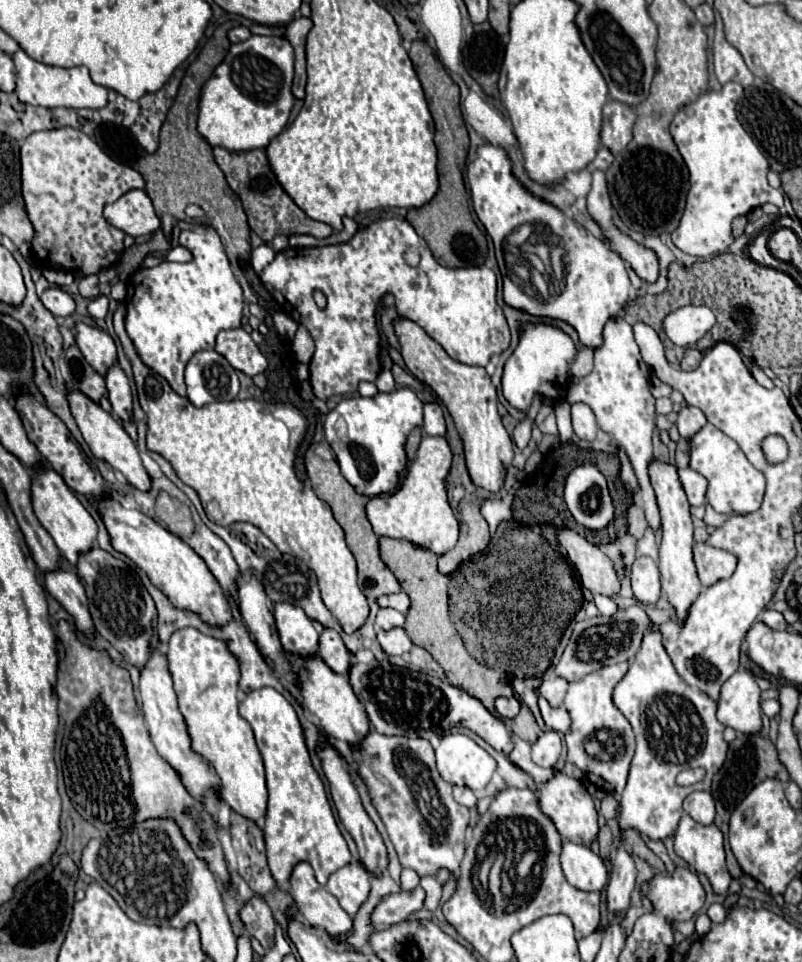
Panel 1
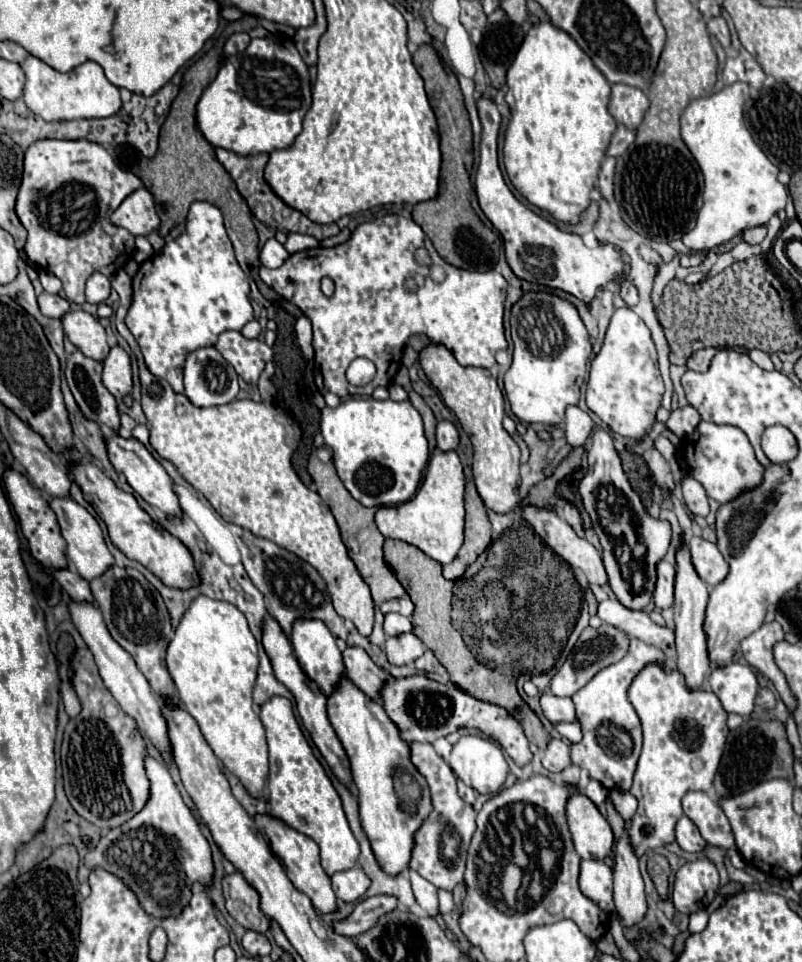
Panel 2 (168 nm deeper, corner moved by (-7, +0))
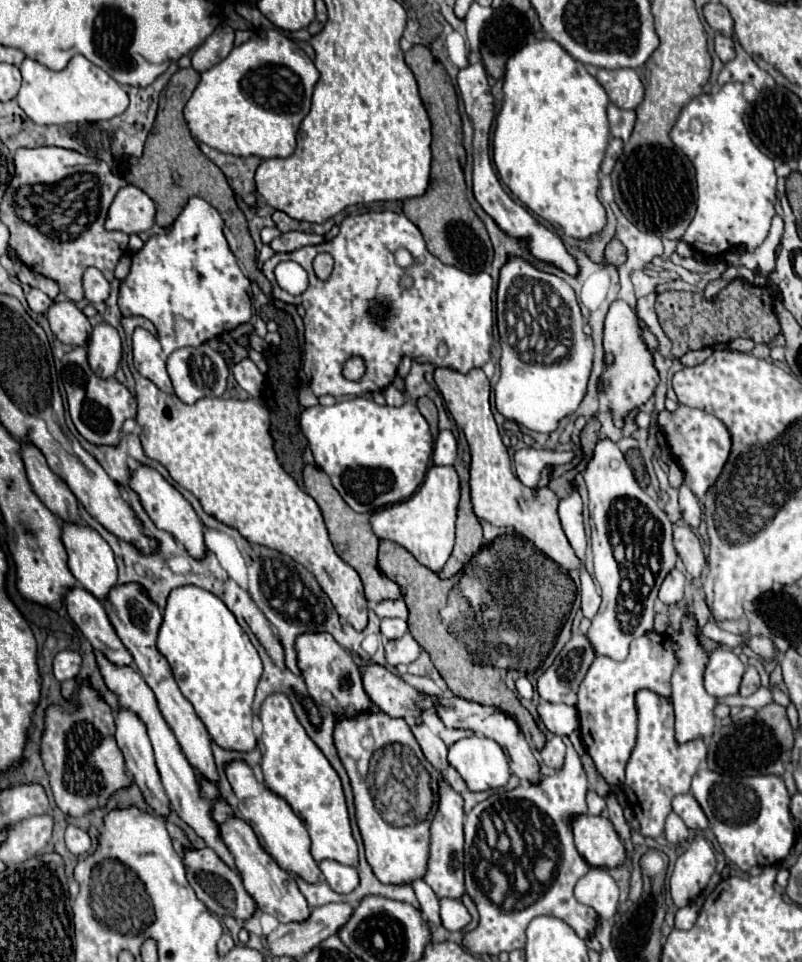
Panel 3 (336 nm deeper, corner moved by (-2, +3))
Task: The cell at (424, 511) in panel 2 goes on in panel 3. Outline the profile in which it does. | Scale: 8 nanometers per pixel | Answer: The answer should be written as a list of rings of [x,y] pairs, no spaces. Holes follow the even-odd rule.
[[[430,466],[414,496],[374,512],[370,524],[378,538],[404,546],[416,560],[420,560],[420,564],[440,572],[454,548],[454,522],[459,500],[460,480],[454,466]]]

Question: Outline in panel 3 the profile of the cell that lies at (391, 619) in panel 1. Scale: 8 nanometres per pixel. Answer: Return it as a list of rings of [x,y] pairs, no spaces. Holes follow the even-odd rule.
[[[382,618],[382,634],[386,638],[390,638],[390,640],[400,638],[406,630],[408,630],[406,620],[402,620],[402,618]]]

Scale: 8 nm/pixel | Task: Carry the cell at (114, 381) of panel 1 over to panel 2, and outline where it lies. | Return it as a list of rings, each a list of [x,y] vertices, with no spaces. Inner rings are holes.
[[[115,345],[103,359],[103,385],[115,399],[123,399],[131,391],[131,363],[123,347]]]

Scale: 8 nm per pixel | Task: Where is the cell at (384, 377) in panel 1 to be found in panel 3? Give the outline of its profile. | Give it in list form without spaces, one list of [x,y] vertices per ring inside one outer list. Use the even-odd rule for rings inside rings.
[[[390,384],[390,386],[386,386],[386,388],[382,390],[382,394],[384,394],[384,398],[386,398],[386,404],[388,404],[388,406],[402,406],[402,404],[406,402],[404,394],[402,394],[400,390],[396,390],[392,384]]]

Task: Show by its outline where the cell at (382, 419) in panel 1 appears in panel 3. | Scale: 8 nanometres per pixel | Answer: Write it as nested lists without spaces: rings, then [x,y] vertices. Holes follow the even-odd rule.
[[[358,396],[352,400],[336,402],[334,406],[318,404],[302,412],[300,426],[314,452],[316,466],[330,476],[334,488],[340,492],[344,502],[354,512],[374,512],[380,510],[380,506],[388,506],[394,502],[402,502],[404,498],[410,498],[416,492],[416,488],[422,484],[424,474],[430,466],[434,440],[424,416],[418,412],[416,404],[412,402],[392,408],[392,406],[380,406],[370,398]]]

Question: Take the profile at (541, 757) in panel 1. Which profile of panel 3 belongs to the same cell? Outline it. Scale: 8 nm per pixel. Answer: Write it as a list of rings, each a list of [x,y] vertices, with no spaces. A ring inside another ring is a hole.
[[[554,736],[552,740],[548,740],[546,746],[540,752],[544,764],[550,766],[550,768],[554,768],[554,770],[558,770],[564,764],[564,754],[566,754],[566,746],[564,746],[564,742],[562,742],[560,736]]]

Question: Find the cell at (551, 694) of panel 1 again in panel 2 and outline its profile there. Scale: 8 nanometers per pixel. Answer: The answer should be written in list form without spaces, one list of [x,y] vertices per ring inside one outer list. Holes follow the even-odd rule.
[[[543,693],[541,695],[541,709],[543,709],[543,715],[553,725],[577,721],[575,707],[573,707],[573,701],[569,697],[555,697],[551,693]]]

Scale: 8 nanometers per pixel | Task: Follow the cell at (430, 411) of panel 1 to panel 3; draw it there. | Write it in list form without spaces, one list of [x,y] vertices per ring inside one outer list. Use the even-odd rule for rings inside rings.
[[[440,430],[436,442],[434,442],[434,456],[432,462],[436,466],[448,466],[456,460],[456,438],[450,430]]]

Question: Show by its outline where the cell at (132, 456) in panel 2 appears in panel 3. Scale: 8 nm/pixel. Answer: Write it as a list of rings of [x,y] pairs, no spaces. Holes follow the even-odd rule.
[[[140,464],[136,470],[130,472],[130,488],[140,496],[140,502],[144,506],[144,510],[148,512],[150,520],[158,528],[174,534],[174,538],[180,540],[186,546],[190,556],[194,556],[194,558],[202,558],[204,556],[206,544],[204,544],[204,538],[202,538],[202,522],[200,522],[200,518],[196,516],[196,512],[190,506],[190,502],[172,484],[168,484],[162,478],[160,472],[156,472],[154,468],[150,468],[146,464]]]

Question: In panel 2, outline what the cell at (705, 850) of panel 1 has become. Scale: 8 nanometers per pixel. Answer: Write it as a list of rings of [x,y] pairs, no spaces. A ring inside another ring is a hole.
[[[685,815],[675,825],[675,841],[683,851],[689,851],[689,853],[699,853],[705,847],[705,839],[699,835],[691,819],[687,819]]]

